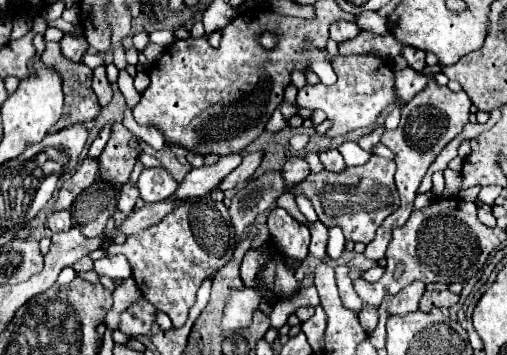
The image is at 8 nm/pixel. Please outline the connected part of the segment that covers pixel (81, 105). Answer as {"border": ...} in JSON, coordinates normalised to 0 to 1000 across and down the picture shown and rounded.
{"border":[[[91,118],[91,141],[79,158],[83,180],[110,197],[122,220],[126,321],[114,349],[178,344],[197,321],[193,276],[181,254],[181,197],[162,175],[138,175],[122,158],[118,124]]]}

